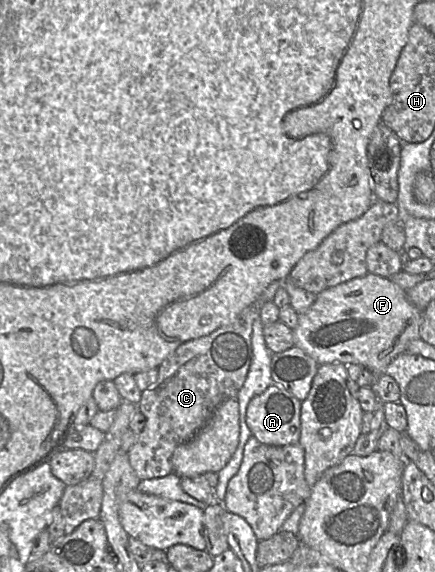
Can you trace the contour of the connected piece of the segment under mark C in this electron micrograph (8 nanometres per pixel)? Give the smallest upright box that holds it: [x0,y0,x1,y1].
[127,305,258,481]

